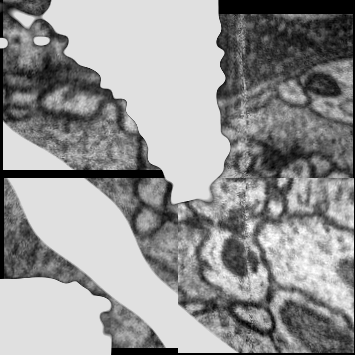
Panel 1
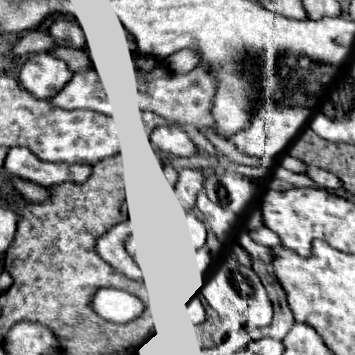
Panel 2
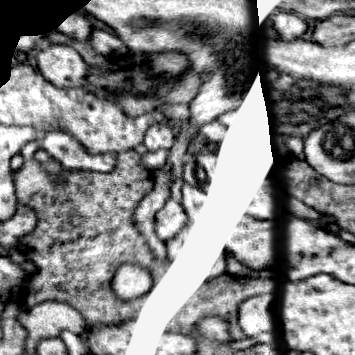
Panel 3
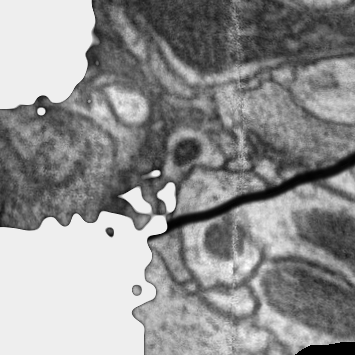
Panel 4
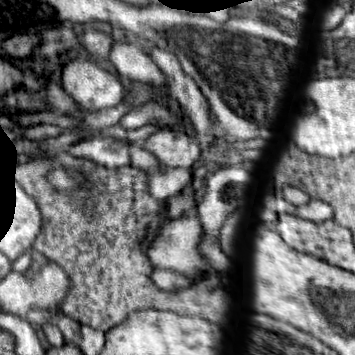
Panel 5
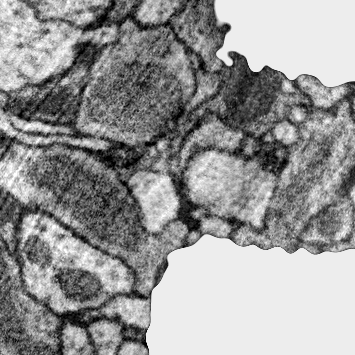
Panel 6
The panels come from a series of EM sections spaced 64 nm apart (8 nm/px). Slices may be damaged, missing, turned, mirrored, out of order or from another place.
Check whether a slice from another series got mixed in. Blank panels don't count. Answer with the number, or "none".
6

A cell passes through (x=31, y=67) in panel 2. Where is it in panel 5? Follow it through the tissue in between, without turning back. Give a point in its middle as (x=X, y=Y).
(x=92, y=87)

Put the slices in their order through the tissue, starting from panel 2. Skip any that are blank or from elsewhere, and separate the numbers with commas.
2, 3, 1, 5, 4

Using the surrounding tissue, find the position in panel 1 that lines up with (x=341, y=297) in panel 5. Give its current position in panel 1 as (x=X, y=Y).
(x=345, y=260)

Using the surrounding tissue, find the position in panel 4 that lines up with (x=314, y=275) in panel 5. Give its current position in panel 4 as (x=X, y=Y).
(x=317, y=204)

